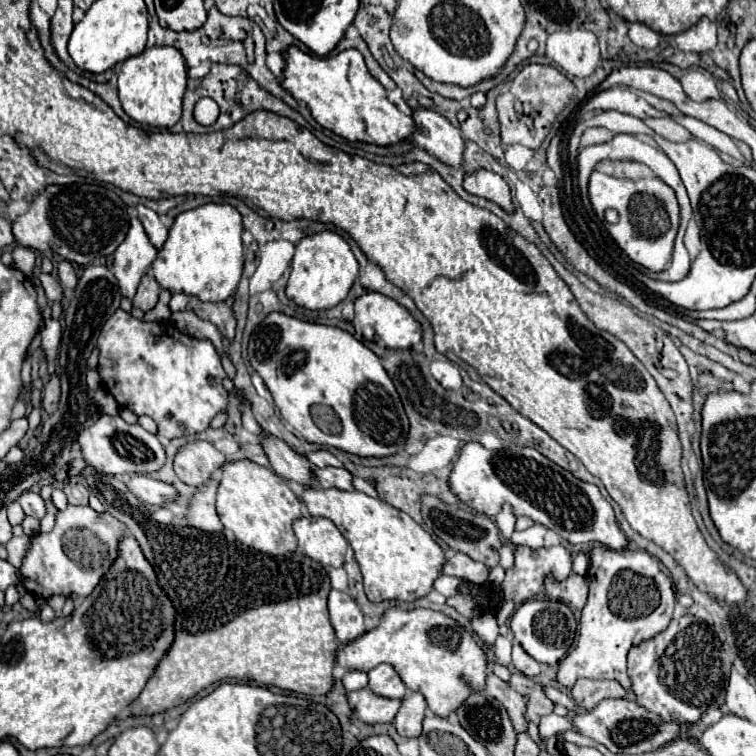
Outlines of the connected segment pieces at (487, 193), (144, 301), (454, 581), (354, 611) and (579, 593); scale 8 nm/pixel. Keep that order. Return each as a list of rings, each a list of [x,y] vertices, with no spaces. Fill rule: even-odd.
[[[477,171],[473,175],[465,177],[465,191],[485,197],[493,203],[497,203],[499,207],[503,207],[503,211],[513,213],[513,203],[511,203],[511,191],[509,185],[505,183],[505,179],[493,171]]]
[[[145,275],[137,287],[137,293],[133,297],[133,307],[139,307],[143,311],[149,311],[155,307],[157,303],[157,297],[159,297],[159,283],[151,277],[151,275]]]
[[[441,575],[437,581],[435,581],[435,591],[439,591],[441,595],[445,597],[453,597],[453,595],[459,595],[461,593],[461,585],[465,581],[463,579],[457,579],[457,577],[449,577],[449,575]]]
[[[335,589],[329,593],[329,615],[341,645],[355,641],[367,631],[363,623],[363,613],[349,593]]]
[[[571,573],[565,581],[557,581],[551,575],[547,575],[545,585],[563,585],[563,603],[573,605],[577,609],[585,605],[585,599],[587,599],[587,579],[585,577]]]

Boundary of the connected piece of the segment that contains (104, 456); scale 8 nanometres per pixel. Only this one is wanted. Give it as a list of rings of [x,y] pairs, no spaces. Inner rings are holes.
[[[119,415],[101,417],[91,427],[77,435],[83,459],[95,471],[103,475],[131,475],[131,473],[153,473],[165,465],[165,449],[159,439],[145,431],[141,425],[127,425]]]

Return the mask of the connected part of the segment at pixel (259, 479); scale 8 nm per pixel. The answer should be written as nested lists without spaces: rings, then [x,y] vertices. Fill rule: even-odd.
[[[249,459],[225,463],[221,467],[221,481],[217,489],[217,515],[243,545],[255,551],[285,555],[297,549],[297,537],[291,523],[301,515],[301,499],[295,497],[287,481],[269,467],[261,467]]]

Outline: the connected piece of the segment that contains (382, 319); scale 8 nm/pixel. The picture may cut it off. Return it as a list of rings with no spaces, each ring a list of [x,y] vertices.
[[[367,291],[355,299],[354,309],[355,319],[353,319],[353,323],[355,323],[355,327],[359,325],[361,335],[369,341],[375,341],[381,347],[409,349],[409,347],[413,347],[415,339],[421,341],[421,325],[411,317],[411,313],[405,307],[401,307],[397,301],[393,301],[387,295]]]

